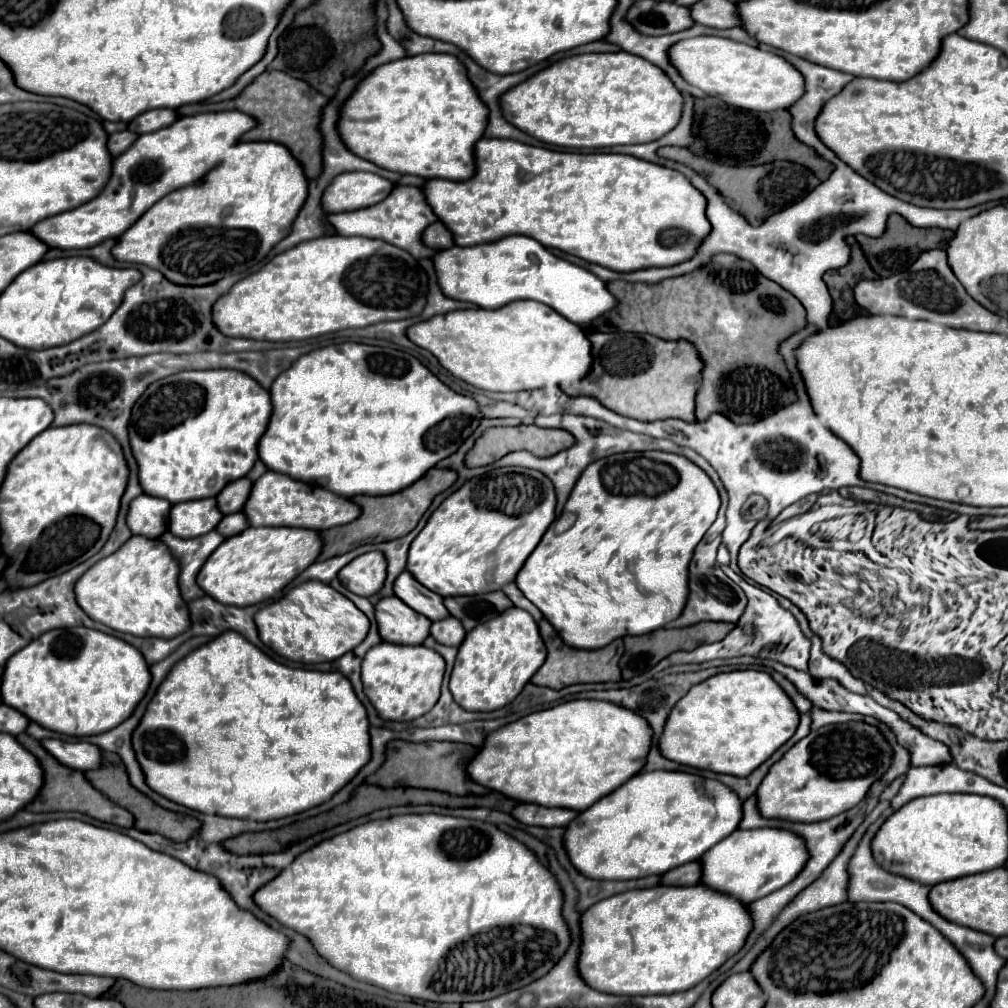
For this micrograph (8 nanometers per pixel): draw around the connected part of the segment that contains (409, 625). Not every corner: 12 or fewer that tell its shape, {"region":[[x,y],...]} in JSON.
{"region":[[396,596],[374,610],[382,640],[422,644],[432,622]]}

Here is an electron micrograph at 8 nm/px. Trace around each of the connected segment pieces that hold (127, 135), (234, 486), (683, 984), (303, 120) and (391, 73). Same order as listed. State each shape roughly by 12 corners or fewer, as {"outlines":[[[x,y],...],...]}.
{"outlines":[[[130,130],[114,132],[108,138],[112,156],[126,152],[136,134]],[[230,482],[218,496],[222,514],[240,512],[252,482]],[[704,884],[582,914],[580,972],[606,994],[690,990],[754,928]],[[286,72],[260,74],[222,110],[254,116],[244,142],[272,140],[324,170],[330,100]],[[458,58],[388,62],[342,108],[356,156],[468,180],[484,106]]]}

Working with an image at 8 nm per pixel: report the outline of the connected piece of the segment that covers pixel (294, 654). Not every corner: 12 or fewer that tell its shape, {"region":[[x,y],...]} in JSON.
{"region":[[318,580],[256,612],[260,640],[302,664],[366,638],[368,618]]}

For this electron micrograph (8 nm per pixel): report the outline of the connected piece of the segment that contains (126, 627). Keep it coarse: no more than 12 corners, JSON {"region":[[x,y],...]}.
{"region":[[132,536],[74,584],[78,606],[116,632],[188,628],[178,562]]}

